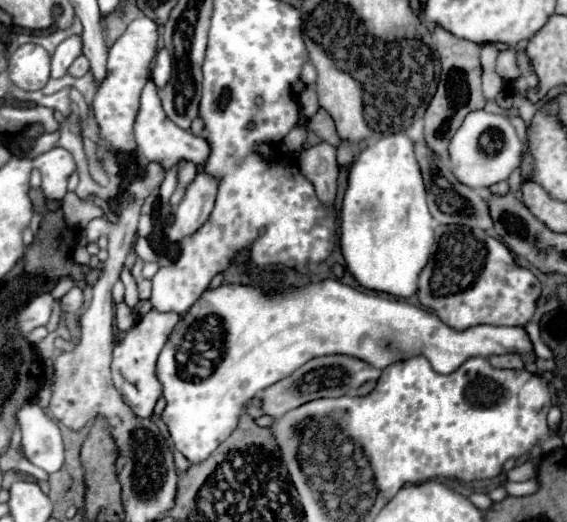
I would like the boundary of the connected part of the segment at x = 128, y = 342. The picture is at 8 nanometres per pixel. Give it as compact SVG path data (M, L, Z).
M149 311L145 317L137 321L137 325L125 335L113 349L113 363L111 363L111 373L113 373L113 385L121 393L123 401L131 407L131 411L137 417L151 417L153 413L153 403L162 397L161 381L155 375L155 363L157 357L171 335L173 327L177 325L179 315L177 313L157 313Z

